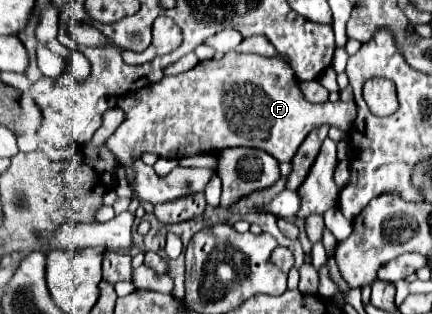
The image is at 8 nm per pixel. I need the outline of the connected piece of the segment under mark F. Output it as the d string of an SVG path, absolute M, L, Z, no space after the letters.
M229 52L217 62L199 62L189 72L119 96L117 106L125 110L125 122L105 142L115 160L129 166L143 152L179 160L197 152L217 154L217 150L249 146L265 150L279 162L291 162L313 128L321 124L339 126L341 130L353 128L357 116L355 102L307 102L293 72L277 58Z

